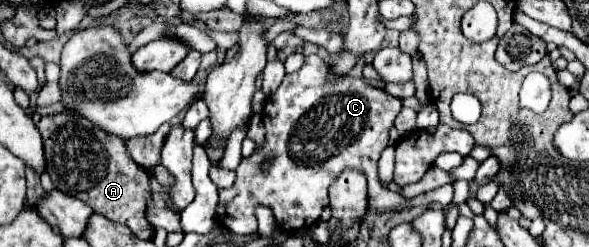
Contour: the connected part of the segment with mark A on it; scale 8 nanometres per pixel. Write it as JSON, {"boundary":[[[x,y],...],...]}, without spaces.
{"boundary":[[[74,110],[50,116],[34,114],[32,118],[44,140],[46,170],[56,190],[86,202],[96,214],[102,214],[112,222],[126,226],[150,226],[144,214],[146,200],[152,196],[150,176],[130,158],[122,138],[106,134]]]}

